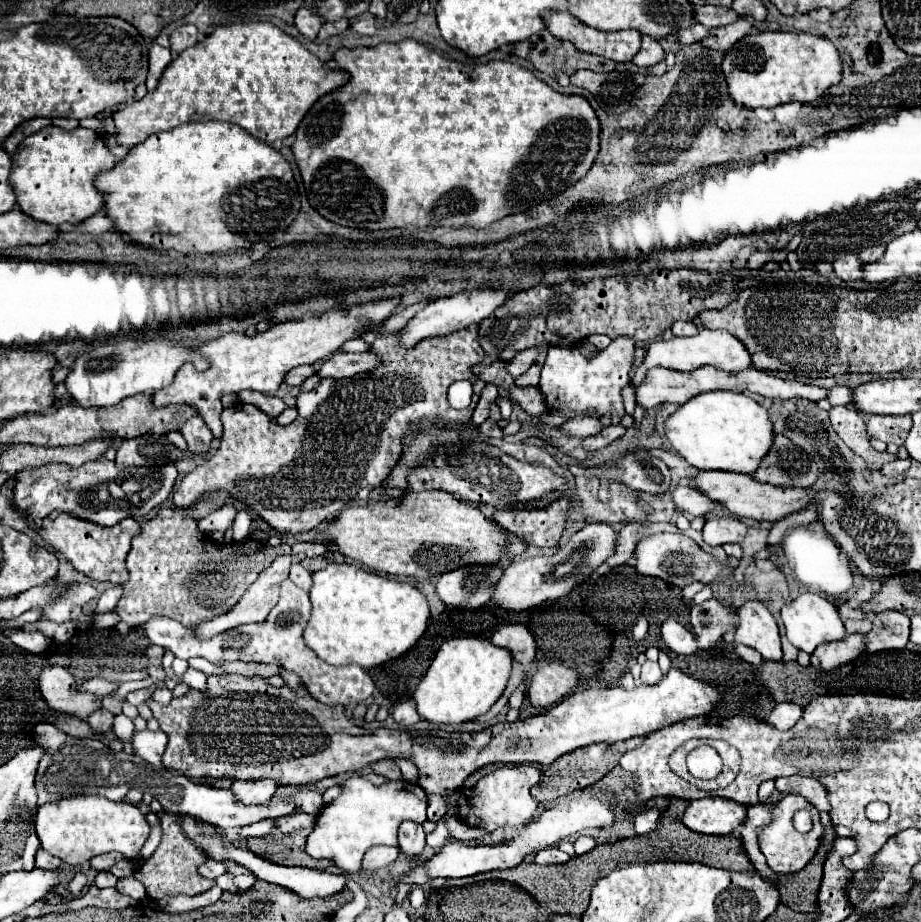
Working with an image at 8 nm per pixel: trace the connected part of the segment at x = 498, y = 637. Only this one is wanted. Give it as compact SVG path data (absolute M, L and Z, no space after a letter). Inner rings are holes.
M510 624L502 626L494 636L492 642L504 648L510 648L512 656L520 664L530 664L536 656L536 642L530 630L522 624Z

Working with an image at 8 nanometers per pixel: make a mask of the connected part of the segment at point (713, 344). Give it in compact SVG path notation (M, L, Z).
M704 328L692 338L672 338L672 340L652 342L642 365L636 370L632 378L632 385L637 384L635 381L638 384L642 382L646 372L656 366L670 368L670 370L682 370L682 372L692 372L692 370L702 368L702 366L716 366L716 368L726 368L726 370L746 370L752 366L752 358L750 358L748 348L730 332Z

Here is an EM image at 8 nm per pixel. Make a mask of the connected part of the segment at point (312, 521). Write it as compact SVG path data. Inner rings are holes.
M478 324L446 336L420 340L412 348L400 346L398 332L378 336L372 344L372 352L382 356L380 368L350 378L326 378L314 390L302 392L296 404L298 418L290 426L276 424L252 404L240 402L226 408L222 412L224 436L220 448L204 466L198 466L180 482L180 488L174 492L174 504L178 508L190 508L210 490L224 490L262 516L278 534L310 532L318 528L320 522L344 510L350 502L368 498L368 494L382 484L400 456L402 442L412 432L410 426L416 432L416 428L422 426L426 418L428 422L444 418L444 424L466 424L470 420L480 392L486 386L486 382L472 372L472 366L486 358L486 352L478 342ZM458 380L468 380L474 388L472 404L466 410L454 410L446 400L448 386Z

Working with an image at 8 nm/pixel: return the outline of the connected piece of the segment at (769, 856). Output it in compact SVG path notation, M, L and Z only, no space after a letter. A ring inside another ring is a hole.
M788 794L784 798L782 804L778 804L773 810L773 822L766 826L758 836L758 844L761 852L764 854L768 866L778 874L797 873L804 868L816 854L820 842L822 842L822 834L824 834L824 826L820 824L818 818L818 810L806 802L806 798L802 798L800 794ZM806 808L812 818L814 818L814 828L808 834L802 834L795 830L793 826L793 816L796 810Z

